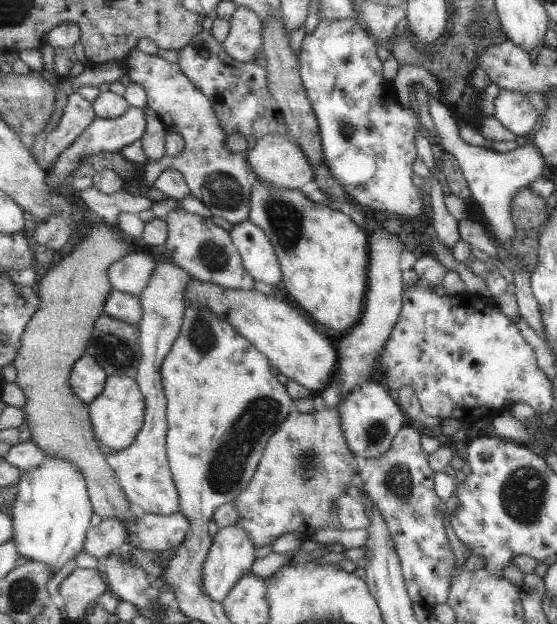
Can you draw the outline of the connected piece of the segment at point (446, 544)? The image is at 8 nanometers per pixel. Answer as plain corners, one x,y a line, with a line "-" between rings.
417,425
402,427
384,455
360,460
358,478
365,482
365,491
388,522
398,557
401,557
409,596
414,603
430,607
449,600
456,557
444,527
448,515
446,500
437,494
436,471
430,465
430,454
421,444
423,433

